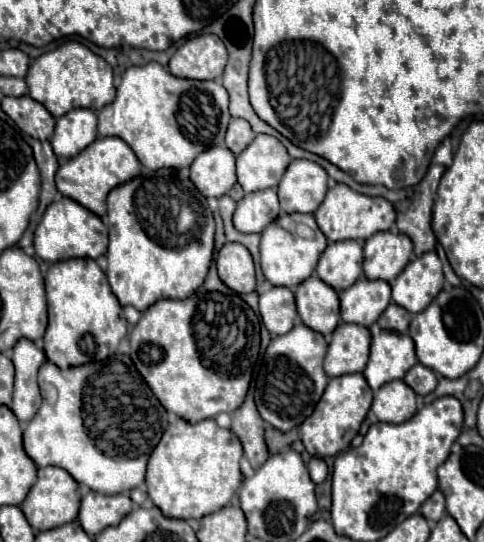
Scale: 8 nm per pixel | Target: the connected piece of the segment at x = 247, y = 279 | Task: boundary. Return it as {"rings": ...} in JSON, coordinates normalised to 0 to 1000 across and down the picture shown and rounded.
{"rings":[[[463,448],[450,463],[450,507],[488,541],[517,541],[529,533],[525,482],[517,463],[496,448]]]}

